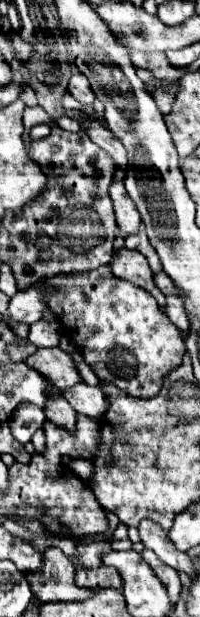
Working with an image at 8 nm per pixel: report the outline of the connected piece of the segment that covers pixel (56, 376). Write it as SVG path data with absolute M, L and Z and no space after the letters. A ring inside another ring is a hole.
M60 347L38 349L24 363L34 371L38 371L40 375L44 375L48 381L52 381L58 389L68 389L82 383L82 377L72 365L72 357Z

